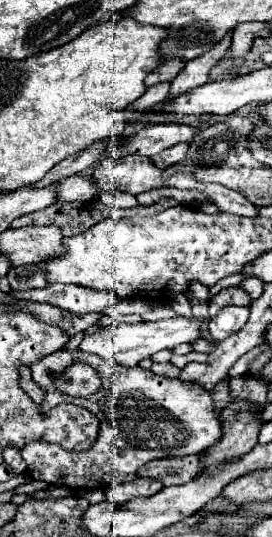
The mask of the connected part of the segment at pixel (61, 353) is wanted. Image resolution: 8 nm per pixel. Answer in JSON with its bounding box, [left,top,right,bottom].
[22,349,222,488]

